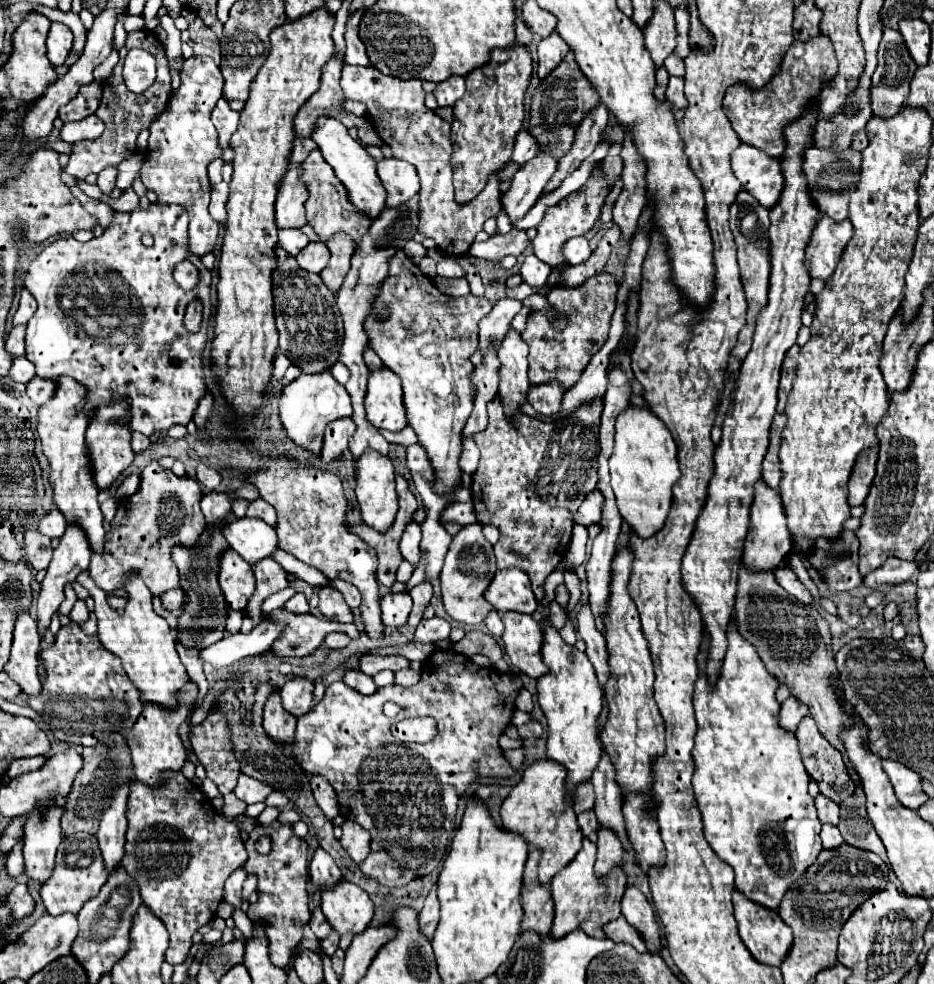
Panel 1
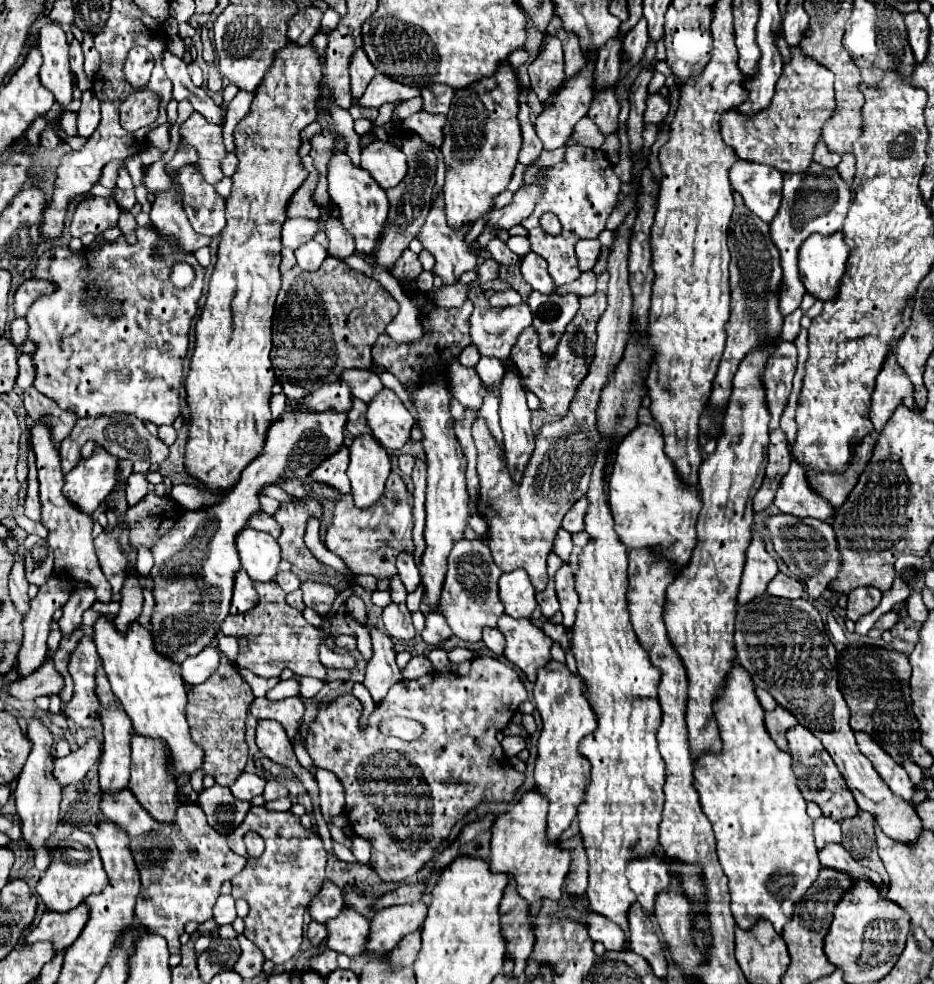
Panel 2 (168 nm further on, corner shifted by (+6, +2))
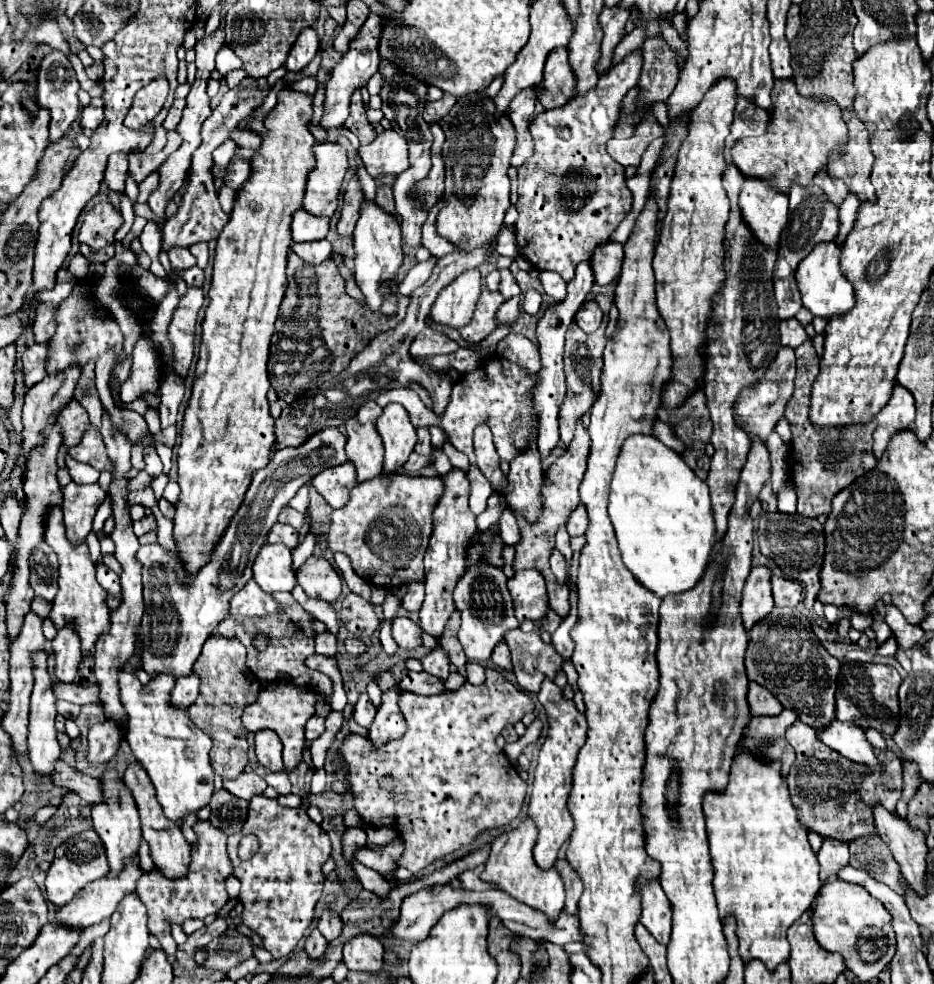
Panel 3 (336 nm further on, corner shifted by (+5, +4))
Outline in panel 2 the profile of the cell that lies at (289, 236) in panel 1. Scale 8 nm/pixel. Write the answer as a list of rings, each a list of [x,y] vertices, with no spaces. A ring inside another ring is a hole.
[[[287,219],[285,225],[283,225],[281,243],[283,243],[283,247],[289,247],[289,249],[295,251],[303,243],[311,241],[315,231],[317,231],[317,221],[311,221],[311,219]]]

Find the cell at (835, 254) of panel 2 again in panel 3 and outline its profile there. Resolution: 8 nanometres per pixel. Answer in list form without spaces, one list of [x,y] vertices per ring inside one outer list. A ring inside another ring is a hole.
[[[834,241],[816,245],[814,251],[798,265],[794,277],[802,295],[802,303],[814,317],[832,319],[848,313],[854,307],[854,289],[840,271],[840,247]]]

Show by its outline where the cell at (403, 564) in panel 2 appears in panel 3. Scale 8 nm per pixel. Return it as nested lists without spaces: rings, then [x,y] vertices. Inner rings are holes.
[[[412,581],[412,583],[406,587],[406,595],[404,595],[404,599],[402,599],[402,605],[404,605],[404,609],[408,609],[408,611],[420,611],[422,601],[424,601],[422,583]]]

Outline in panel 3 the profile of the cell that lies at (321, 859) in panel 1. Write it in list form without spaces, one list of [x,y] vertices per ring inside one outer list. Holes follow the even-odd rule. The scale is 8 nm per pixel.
[[[326,909],[324,915],[322,915],[322,919],[318,921],[318,929],[326,937],[326,943],[338,939],[338,935],[342,931],[342,919],[340,919],[340,915],[334,913],[334,911],[330,911],[330,909]]]

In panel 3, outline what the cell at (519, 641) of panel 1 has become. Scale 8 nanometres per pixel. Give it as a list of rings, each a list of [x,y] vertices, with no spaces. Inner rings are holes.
[[[514,629],[514,631],[510,631],[506,635],[506,643],[510,647],[514,675],[516,675],[516,681],[518,681],[518,685],[520,685],[522,691],[526,691],[526,693],[538,693],[544,679],[554,679],[556,673],[562,671],[562,657],[554,651],[552,645],[546,645],[536,631],[524,633],[520,629]]]

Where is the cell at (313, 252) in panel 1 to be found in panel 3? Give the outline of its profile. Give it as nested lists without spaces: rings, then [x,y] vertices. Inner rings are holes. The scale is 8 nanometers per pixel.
[[[326,239],[322,241],[314,241],[314,243],[302,243],[302,245],[290,245],[290,249],[300,257],[304,259],[306,263],[310,265],[320,265],[322,261],[330,259],[332,255],[332,249],[330,249],[330,243]]]

